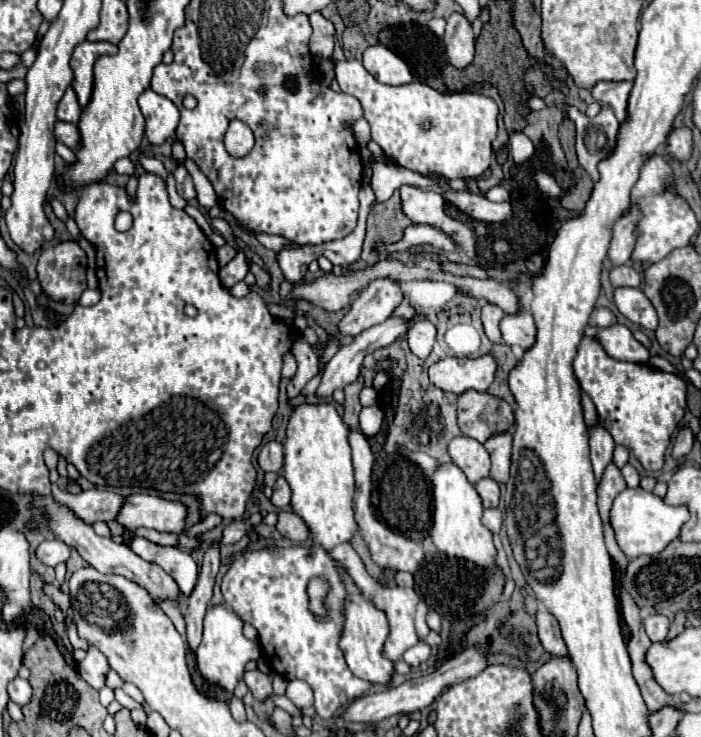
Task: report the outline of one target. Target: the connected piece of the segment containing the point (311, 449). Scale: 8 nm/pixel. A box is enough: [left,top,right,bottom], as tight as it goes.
[285,402,357,548]

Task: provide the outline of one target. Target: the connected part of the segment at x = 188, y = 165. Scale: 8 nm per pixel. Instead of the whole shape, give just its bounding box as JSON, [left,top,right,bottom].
[183,160,218,209]

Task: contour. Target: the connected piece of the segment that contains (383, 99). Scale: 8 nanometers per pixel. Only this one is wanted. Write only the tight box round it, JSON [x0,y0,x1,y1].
[333,60,499,178]

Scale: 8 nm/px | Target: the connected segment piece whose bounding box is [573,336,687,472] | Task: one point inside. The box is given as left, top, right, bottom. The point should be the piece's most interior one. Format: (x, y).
(640, 406)

